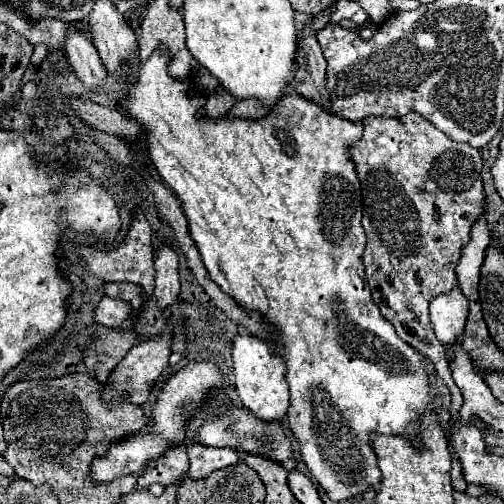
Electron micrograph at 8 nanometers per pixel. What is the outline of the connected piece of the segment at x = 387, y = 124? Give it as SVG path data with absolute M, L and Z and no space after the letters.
M408 113L404 117L366 117L364 133L358 145L350 149L352 161L358 169L358 179L362 183L362 203L364 217L362 227L368 237L364 249L366 277L372 289L372 299L382 311L382 315L394 325L398 337L408 341L420 355L428 357L436 373L444 379L452 395L451 419L459 423L459 410L463 396L450 373L450 361L446 347L434 335L428 305L434 297L450 293L458 285L456 265L462 255L462 247L470 241L474 223L484 211L484 187L482 187L482 155L470 143L456 143L442 131L438 131L428 119L418 113Z

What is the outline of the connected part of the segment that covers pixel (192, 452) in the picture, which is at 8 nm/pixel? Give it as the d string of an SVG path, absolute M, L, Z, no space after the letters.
M190 445L188 447L190 457L190 477L202 479L208 477L212 471L236 465L240 461L238 451L230 447L206 447L206 445Z

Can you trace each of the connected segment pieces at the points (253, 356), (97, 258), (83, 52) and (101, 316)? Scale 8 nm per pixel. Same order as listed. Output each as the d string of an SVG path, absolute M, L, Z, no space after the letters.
M236 337L232 341L232 361L234 361L234 387L244 407L250 409L262 421L282 421L290 407L288 383L284 379L286 365L280 357L274 357L268 343L258 337Z
M136 209L132 213L132 223L126 233L126 239L116 249L94 249L90 245L76 247L76 253L86 263L88 271L98 275L102 281L128 281L142 287L144 301L152 295L154 289L154 253L152 253L152 227L144 213Z
M68 33L66 55L76 71L76 77L82 81L84 89L88 93L96 93L104 85L108 73L94 45L86 37L82 37L82 33Z
M102 297L94 309L94 321L106 327L120 327L124 319L132 315L132 307L122 299Z

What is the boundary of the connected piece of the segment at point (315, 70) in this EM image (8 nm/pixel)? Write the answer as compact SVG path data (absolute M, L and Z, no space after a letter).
M304 31L298 49L298 73L290 83L300 95L314 101L320 107L330 105L330 95L326 91L326 59L316 37Z

